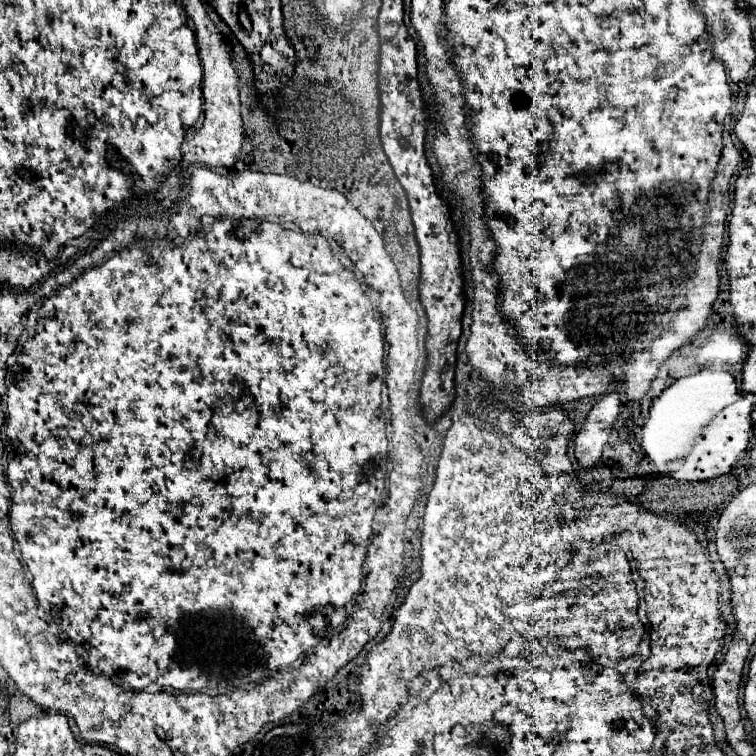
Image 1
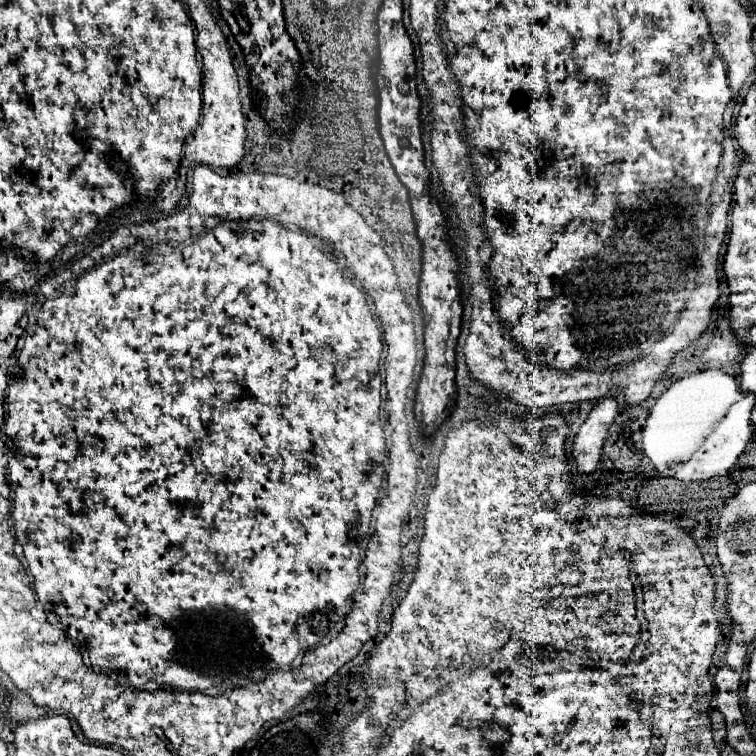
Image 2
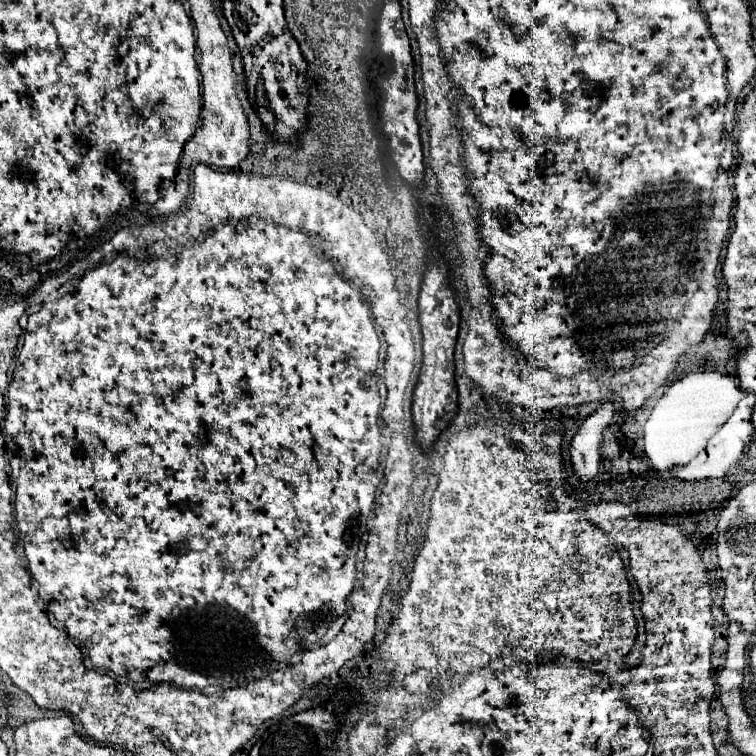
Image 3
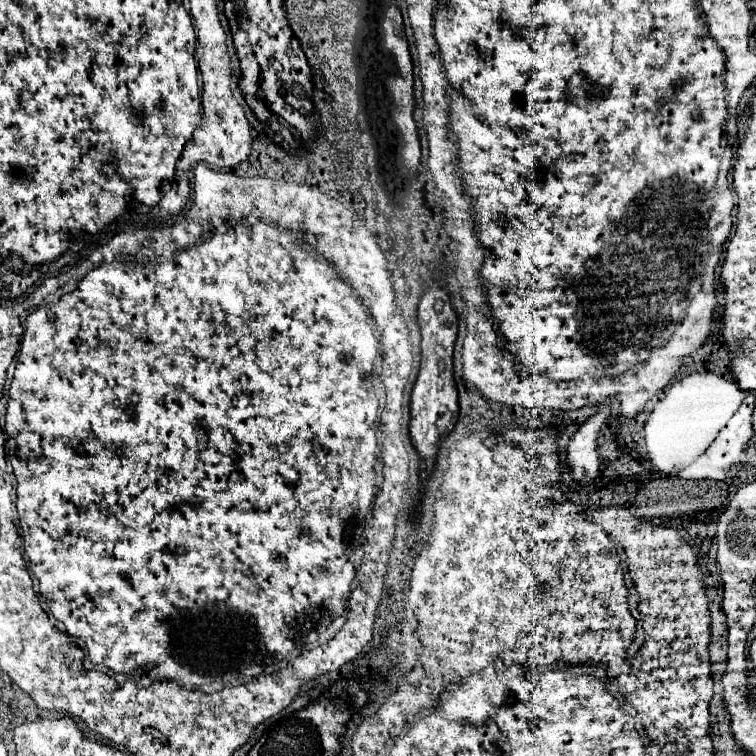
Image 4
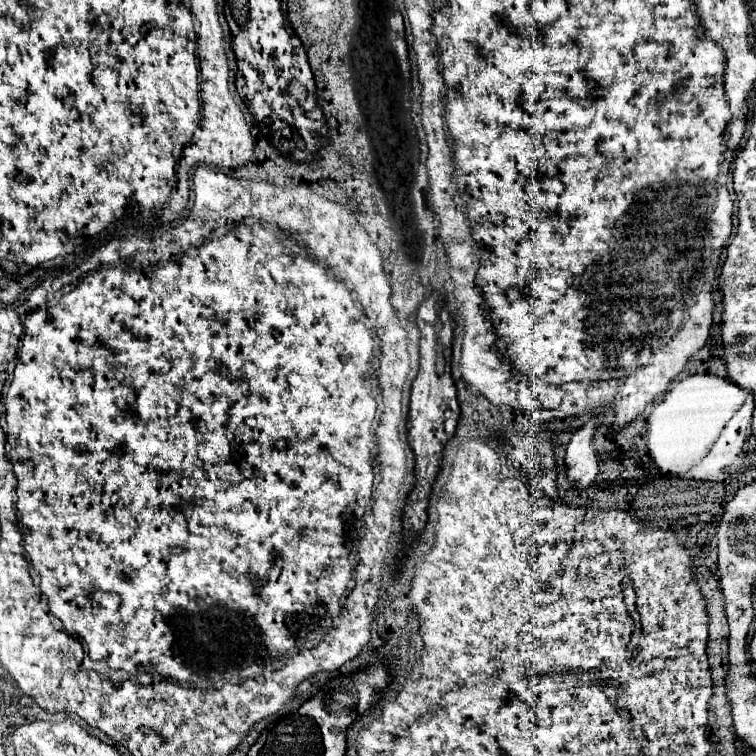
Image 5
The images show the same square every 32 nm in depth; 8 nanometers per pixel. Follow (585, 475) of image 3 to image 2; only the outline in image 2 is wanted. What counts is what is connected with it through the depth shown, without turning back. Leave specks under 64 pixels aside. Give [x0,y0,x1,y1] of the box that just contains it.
[572,398,618,476]

